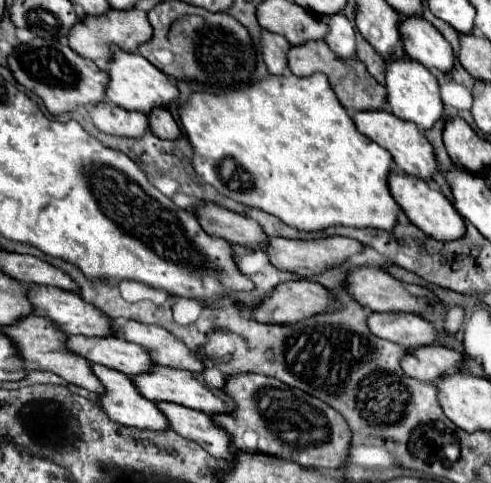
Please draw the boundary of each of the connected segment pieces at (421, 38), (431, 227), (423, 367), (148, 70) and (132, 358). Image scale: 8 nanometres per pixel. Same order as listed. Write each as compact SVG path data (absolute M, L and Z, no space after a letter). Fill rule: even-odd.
M407 17L401 21L401 35L405 53L429 67L431 73L451 73L455 65L455 53L449 41L425 19Z
M391 173L389 189L391 189L393 199L401 205L403 213L425 235L431 235L433 239L445 239L445 241L449 241L449 239L463 239L465 221L463 221L463 217L459 215L459 211L451 205L451 201L441 191L431 189L423 179L409 177L409 175L399 175L399 173Z
M419 347L413 349L403 361L403 371L421 383L437 383L441 375L449 375L463 367L463 355L449 347Z
M115 49L113 59L109 61L109 85L107 97L127 111L139 111L149 115L155 107L167 107L173 99L179 97L179 89L161 73L155 65L151 65L139 53L125 53Z
M69 335L65 341L73 353L89 359L91 363L101 363L111 369L117 369L125 375L143 373L151 367L147 351L135 343L129 343L119 337L87 337L87 335Z

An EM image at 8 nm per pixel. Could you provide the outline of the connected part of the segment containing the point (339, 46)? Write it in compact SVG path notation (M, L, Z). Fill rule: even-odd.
M333 15L327 17L325 23L329 25L329 35L325 37L325 43L331 47L331 51L341 59L353 59L357 55L357 43L351 21L345 15Z

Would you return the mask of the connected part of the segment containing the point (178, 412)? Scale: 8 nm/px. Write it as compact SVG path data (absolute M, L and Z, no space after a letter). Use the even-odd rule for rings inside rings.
M155 403L155 407L159 407L163 415L167 415L167 421L171 423L171 429L175 433L199 443L217 459L233 461L229 435L221 427L217 427L207 413L199 413L179 403Z

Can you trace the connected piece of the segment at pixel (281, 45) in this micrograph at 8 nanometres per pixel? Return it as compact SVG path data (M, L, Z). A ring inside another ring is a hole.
M267 31L261 33L261 53L273 75L285 75L289 71L289 67L287 67L289 47L291 45L281 35L267 33Z

